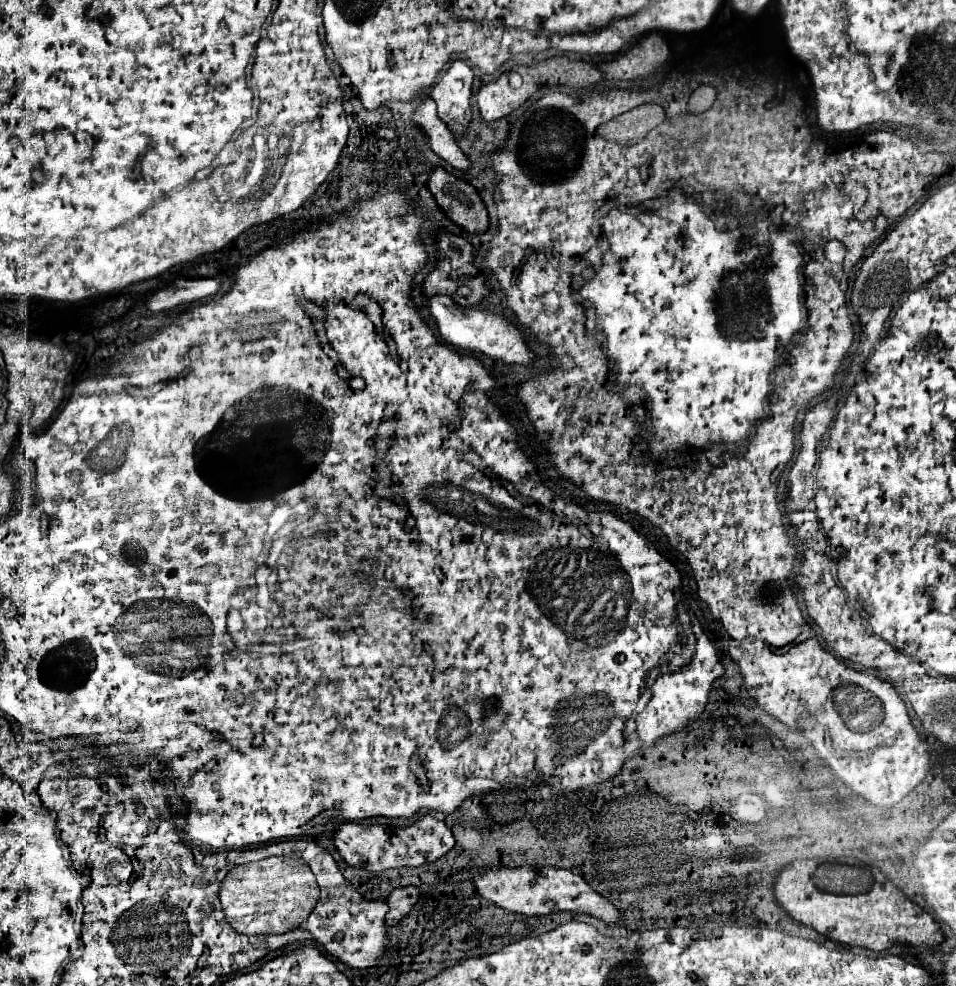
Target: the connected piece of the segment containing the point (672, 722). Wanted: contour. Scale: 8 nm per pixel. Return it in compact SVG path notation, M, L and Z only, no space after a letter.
M691 621L696 635L696 654L688 666L684 666L678 674L664 674L652 686L652 698L646 704L646 710L636 718L638 724L638 742L642 746L652 746L658 738L664 738L684 728L690 721L694 721L703 713L708 704L708 694L716 678L724 676L724 668L718 660L718 654L708 640L708 636L701 629L698 621Z

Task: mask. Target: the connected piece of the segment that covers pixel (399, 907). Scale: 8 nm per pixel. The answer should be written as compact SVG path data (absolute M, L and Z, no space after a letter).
M398 888L390 894L388 898L388 906L390 906L390 912L386 916L386 924L388 926L394 926L398 924L402 918L408 916L408 912L412 912L414 904L418 902L420 898L420 892L418 888Z

